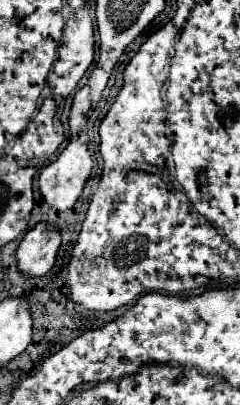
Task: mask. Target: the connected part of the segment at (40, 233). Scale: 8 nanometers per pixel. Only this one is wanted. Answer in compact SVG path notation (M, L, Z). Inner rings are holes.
M49 222L31 228L17 248L19 270L27 276L45 276L53 266L61 246L61 232Z

